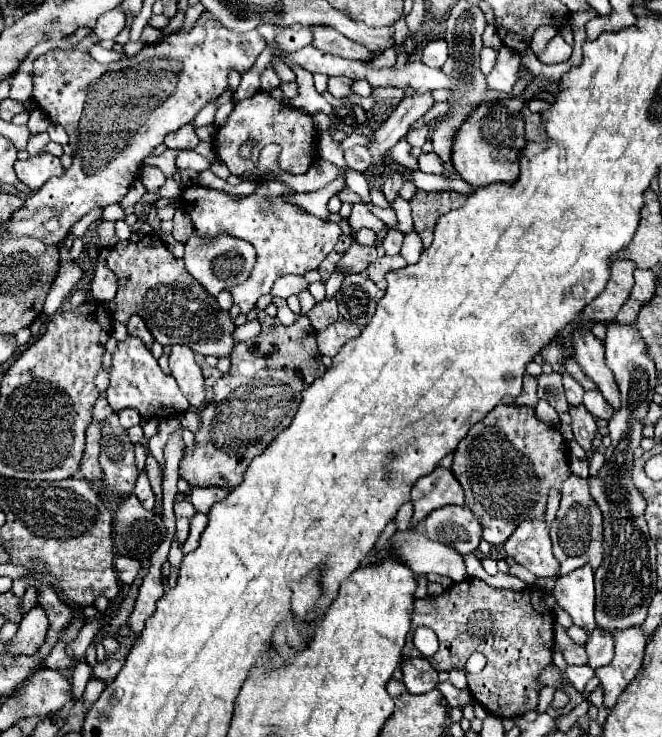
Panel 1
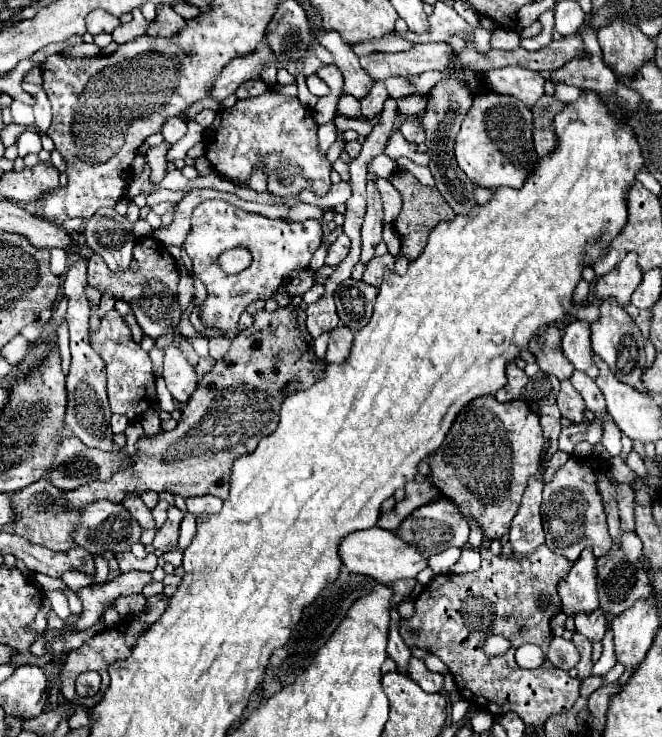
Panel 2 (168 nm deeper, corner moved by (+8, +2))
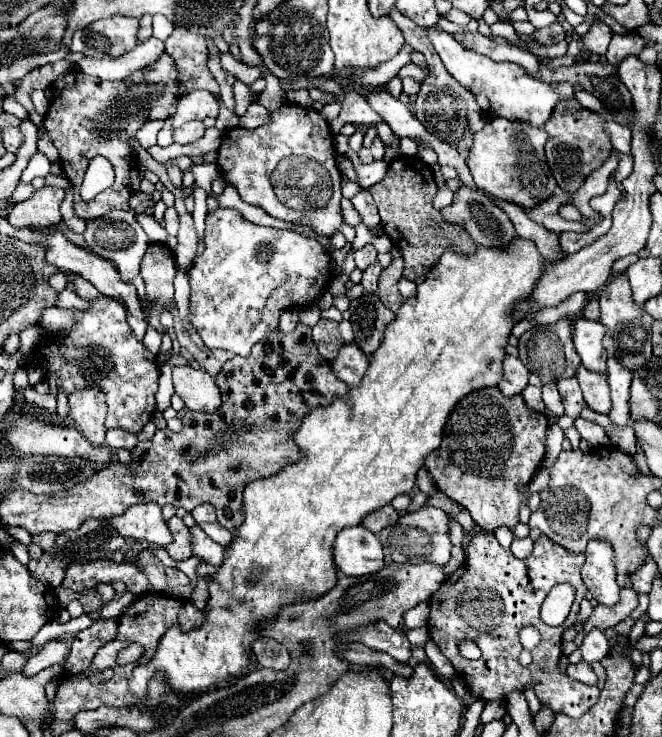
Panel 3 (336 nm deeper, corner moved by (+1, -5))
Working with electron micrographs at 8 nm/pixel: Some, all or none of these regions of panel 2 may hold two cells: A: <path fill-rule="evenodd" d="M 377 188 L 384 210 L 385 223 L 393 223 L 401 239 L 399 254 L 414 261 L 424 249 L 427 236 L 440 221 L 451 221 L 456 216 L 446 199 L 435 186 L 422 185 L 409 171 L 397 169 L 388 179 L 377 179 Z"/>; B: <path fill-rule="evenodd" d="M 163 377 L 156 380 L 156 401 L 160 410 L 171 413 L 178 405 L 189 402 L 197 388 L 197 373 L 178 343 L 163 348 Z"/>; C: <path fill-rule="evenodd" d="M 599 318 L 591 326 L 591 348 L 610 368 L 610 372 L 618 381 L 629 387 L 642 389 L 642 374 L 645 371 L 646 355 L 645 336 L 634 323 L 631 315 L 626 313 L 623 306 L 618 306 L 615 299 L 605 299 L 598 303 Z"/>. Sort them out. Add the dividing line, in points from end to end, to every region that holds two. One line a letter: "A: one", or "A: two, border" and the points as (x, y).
A: two, border (388, 179), (401, 195), (402, 202), (402, 206), (393, 222)
B: two, border (163, 377), (162, 379), (167, 390), (178, 404)
C: one

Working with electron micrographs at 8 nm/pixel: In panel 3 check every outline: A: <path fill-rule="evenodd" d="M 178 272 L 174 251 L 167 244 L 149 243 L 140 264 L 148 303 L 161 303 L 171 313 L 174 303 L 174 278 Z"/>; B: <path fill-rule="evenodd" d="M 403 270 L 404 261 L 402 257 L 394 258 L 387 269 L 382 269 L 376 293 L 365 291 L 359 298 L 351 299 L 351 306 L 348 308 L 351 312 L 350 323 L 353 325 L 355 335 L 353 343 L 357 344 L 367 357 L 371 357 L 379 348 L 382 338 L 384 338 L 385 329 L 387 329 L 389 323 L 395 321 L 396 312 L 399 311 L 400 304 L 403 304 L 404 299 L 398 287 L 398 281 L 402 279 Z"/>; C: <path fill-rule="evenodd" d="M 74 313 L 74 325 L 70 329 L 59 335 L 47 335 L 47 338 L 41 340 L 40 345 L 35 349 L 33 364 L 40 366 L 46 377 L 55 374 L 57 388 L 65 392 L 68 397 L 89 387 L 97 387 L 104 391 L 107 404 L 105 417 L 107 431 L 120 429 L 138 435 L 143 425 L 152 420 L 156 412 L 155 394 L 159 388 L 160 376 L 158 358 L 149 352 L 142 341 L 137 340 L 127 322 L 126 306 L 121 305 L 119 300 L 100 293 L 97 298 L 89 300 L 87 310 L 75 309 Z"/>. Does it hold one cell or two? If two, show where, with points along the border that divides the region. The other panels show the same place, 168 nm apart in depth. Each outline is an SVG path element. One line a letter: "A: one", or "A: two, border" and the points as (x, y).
A: one
B: two, border (376, 293), (385, 304), (395, 313)
C: one

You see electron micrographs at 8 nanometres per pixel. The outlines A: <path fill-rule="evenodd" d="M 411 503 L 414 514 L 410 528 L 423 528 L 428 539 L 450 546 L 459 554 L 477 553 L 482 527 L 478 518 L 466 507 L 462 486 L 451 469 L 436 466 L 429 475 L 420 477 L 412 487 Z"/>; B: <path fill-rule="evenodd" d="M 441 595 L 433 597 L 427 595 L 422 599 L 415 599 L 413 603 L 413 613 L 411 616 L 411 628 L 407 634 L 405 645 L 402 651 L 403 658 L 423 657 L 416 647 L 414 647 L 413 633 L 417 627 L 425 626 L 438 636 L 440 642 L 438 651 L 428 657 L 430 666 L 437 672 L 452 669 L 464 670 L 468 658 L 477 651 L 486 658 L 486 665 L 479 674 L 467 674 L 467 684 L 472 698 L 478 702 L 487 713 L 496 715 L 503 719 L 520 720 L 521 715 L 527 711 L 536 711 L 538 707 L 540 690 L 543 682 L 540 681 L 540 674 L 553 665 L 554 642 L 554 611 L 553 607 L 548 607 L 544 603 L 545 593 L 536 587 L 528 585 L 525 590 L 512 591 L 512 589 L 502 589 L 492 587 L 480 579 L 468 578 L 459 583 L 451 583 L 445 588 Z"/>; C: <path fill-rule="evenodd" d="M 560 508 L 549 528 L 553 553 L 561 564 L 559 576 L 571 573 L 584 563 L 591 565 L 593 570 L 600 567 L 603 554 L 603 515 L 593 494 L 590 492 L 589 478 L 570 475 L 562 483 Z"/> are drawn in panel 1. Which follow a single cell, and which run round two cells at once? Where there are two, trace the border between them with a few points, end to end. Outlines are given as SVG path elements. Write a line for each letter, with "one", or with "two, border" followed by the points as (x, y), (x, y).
A: two, border (464, 504), (446, 504), (435, 508), (420, 522), (420, 526)
B: one
C: one

